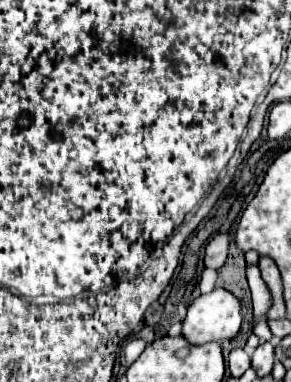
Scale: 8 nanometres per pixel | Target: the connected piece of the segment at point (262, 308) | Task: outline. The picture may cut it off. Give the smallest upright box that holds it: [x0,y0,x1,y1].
[246,265,272,319]

